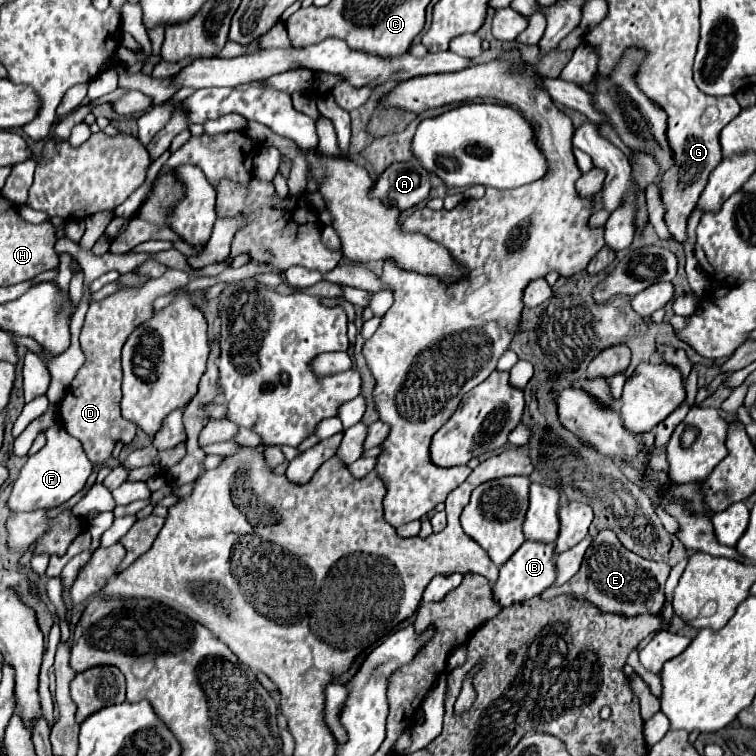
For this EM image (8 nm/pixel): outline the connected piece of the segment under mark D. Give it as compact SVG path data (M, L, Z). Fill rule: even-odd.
M169 268L167 272L156 279L149 279L139 287L125 287L117 293L93 301L89 305L83 329L81 329L81 349L85 353L85 363L77 371L77 377L73 379L71 387L67 389L67 395L57 407L59 419L73 437L77 437L85 453L93 463L103 463L111 455L115 441L131 443L137 431L135 423L129 423L127 419L121 419L121 347L129 333L145 323L153 315L153 301L165 293L171 293L175 287L187 285L189 277L181 270Z

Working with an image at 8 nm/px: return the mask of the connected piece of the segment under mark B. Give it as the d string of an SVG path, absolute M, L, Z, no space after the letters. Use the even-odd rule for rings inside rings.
M525 541L519 547L519 551L513 555L513 559L509 559L509 563L503 563L499 567L499 579L491 587L495 603L505 609L509 605L515 605L515 603L527 601L535 595L541 595L547 587L551 587L553 581L555 581L555 553L553 553L553 547L555 547L553 543L545 545L545 543Z

